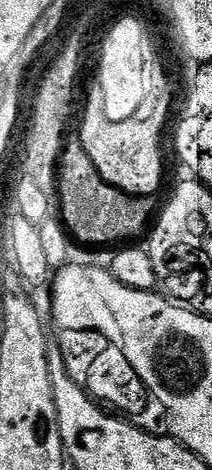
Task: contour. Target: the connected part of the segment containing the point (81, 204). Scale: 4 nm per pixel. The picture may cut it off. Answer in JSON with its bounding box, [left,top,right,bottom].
[56,138,155,244]

